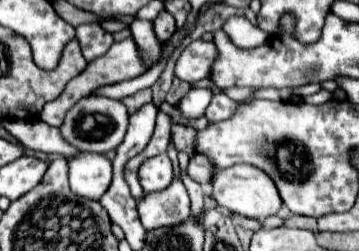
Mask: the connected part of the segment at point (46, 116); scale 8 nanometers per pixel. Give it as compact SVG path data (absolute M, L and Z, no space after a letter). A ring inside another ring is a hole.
M127 38L127 40L123 40L123 42L115 42L115 44L107 50L107 54L103 54L103 56L99 56L99 58L87 62L87 68L85 68L79 76L75 76L75 78L65 86L63 94L61 94L55 102L47 102L47 106L39 113L38 118L43 122L47 122L47 124L51 124L51 126L59 126L59 122L63 122L63 114L67 114L67 110L69 110L75 102L79 102L83 96L93 94L93 92L95 92L97 88L101 88L101 86L117 84L117 82L123 82L123 80L131 80L131 78L135 78L135 76L141 76L143 70L145 70L145 68L143 68L143 62L141 62L141 58L139 58L139 52L137 52L137 46L135 46L133 38Z

